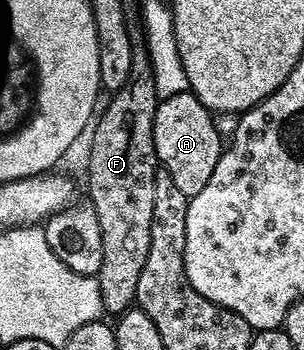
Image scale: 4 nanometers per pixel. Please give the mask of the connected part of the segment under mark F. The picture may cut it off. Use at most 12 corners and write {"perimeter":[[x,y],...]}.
{"perimeter":[[147,47],[94,122],[90,204],[103,308],[136,304],[153,227]]}

